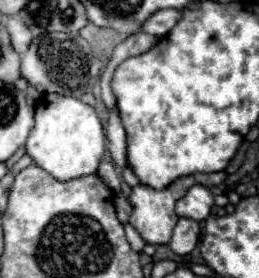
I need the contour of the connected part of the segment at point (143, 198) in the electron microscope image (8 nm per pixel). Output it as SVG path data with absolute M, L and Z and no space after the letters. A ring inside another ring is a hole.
M197 172L197 174L191 174L191 176L183 176L183 178L177 178L173 184L169 184L167 188L163 190L153 190L145 184L137 184L129 196L129 202L133 206L133 212L131 212L131 218L129 218L129 224L139 232L139 236L147 242L147 244L167 244L171 240L171 234L173 234L173 228L177 224L177 214L175 214L175 202L193 186L193 184L201 184L201 186L217 186L225 180L225 172L211 172L211 174L203 174L203 172Z

